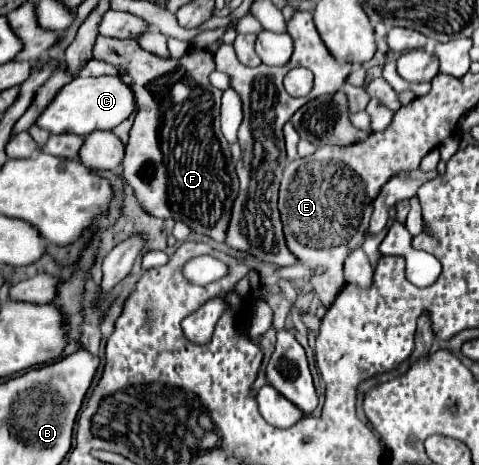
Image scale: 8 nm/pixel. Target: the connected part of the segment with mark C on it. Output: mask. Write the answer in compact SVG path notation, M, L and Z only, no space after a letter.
M120 75L102 77L78 77L64 85L48 109L38 117L36 125L48 129L52 135L74 133L86 137L92 131L110 131L134 113L136 101L130 85L126 85Z

